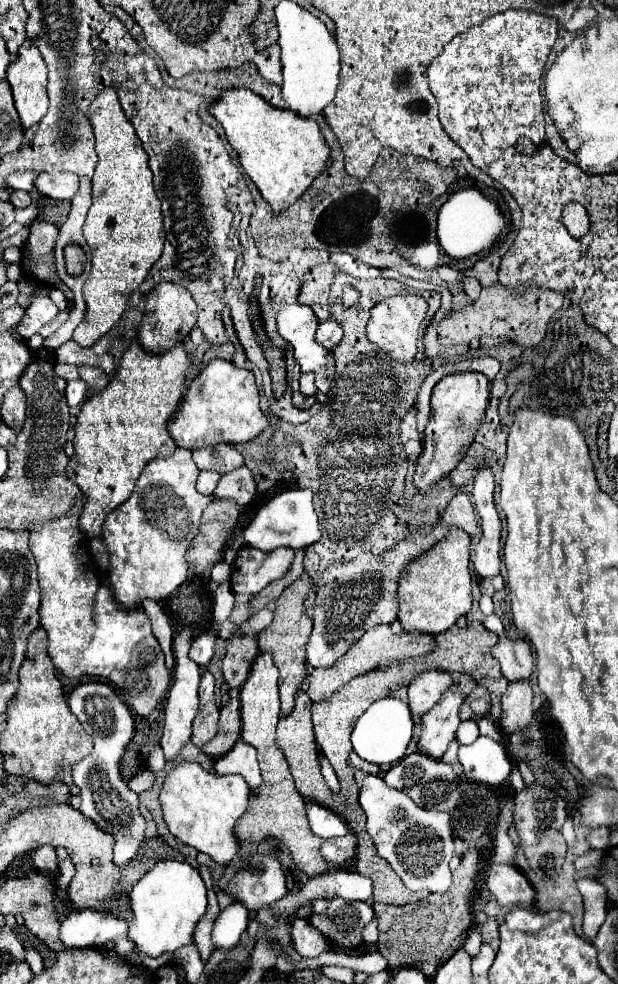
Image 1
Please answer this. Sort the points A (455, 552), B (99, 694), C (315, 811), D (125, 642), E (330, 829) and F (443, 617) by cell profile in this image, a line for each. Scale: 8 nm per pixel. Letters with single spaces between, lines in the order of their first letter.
A F
B
C E
D

